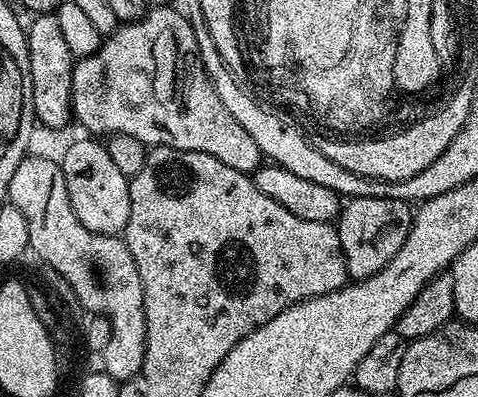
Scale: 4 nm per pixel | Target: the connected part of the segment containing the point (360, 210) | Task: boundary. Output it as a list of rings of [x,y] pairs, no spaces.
[[[362,196],[349,198],[340,207],[340,216],[334,225],[342,252],[346,260],[349,279],[359,280],[374,276],[406,244],[406,236],[412,227],[413,207],[402,200],[392,200],[390,196]]]

